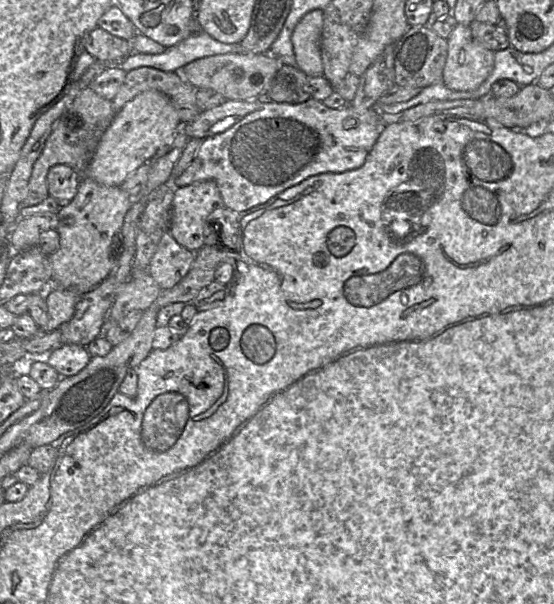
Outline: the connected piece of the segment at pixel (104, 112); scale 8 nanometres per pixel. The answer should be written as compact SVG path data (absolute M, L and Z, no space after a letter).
M90 87L83 89L53 123L52 131L44 148L33 165L28 183L28 194L22 202L22 207L33 206L49 196L47 174L51 167L59 164L68 165L78 174L83 174L91 161L100 138L111 124L115 116L112 101L96 94Z

